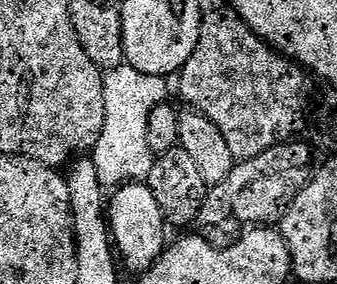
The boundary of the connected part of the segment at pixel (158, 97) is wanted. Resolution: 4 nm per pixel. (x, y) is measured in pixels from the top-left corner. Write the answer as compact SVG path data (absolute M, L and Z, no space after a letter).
M126 62L103 73L101 77L104 109L103 133L92 154L94 164L99 161L107 161L110 164L112 160L112 168L108 168L108 172L116 172L118 161L123 156L126 162L125 181L146 182L148 180L150 170L152 170L150 159L156 156L149 148L147 140L148 115L156 106L163 105L167 99L165 97L168 94L168 84L170 82L167 77L142 74Z

